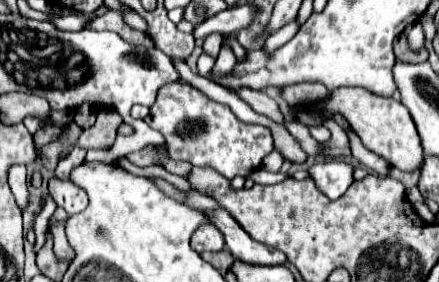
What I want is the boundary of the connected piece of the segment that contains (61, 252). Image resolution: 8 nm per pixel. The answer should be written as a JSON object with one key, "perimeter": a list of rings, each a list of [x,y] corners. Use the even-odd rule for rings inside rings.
{"perimeter":[[[57,222],[57,224],[53,224],[53,228],[51,228],[53,240],[55,240],[53,252],[55,252],[55,258],[57,258],[57,260],[67,260],[67,262],[71,262],[71,260],[73,260],[73,250],[71,250],[71,246],[69,246],[65,234],[63,234],[63,224],[65,224],[65,222]]]}

